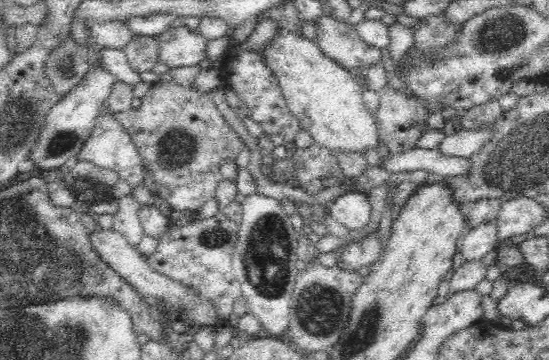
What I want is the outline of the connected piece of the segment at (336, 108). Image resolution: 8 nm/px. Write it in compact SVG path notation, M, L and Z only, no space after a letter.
M277 32L274 43L264 47L261 53L270 71L278 80L288 110L298 120L300 130L308 131L312 136L314 144L328 148L328 150L332 151L332 155L336 157L350 152L365 156L371 150L378 151L382 141L379 139L375 117L372 110L363 103L363 88L352 78L350 70L338 66L338 63L326 57L317 43L312 43L303 34L280 33L278 35Z

